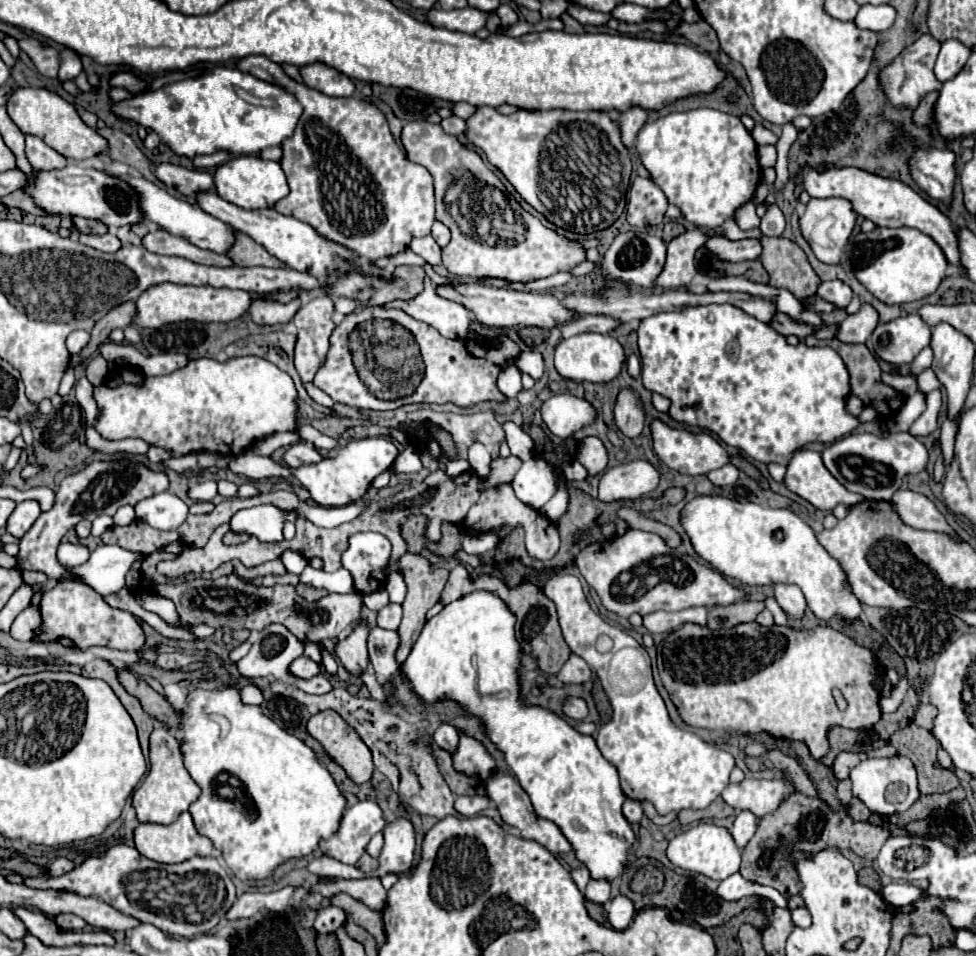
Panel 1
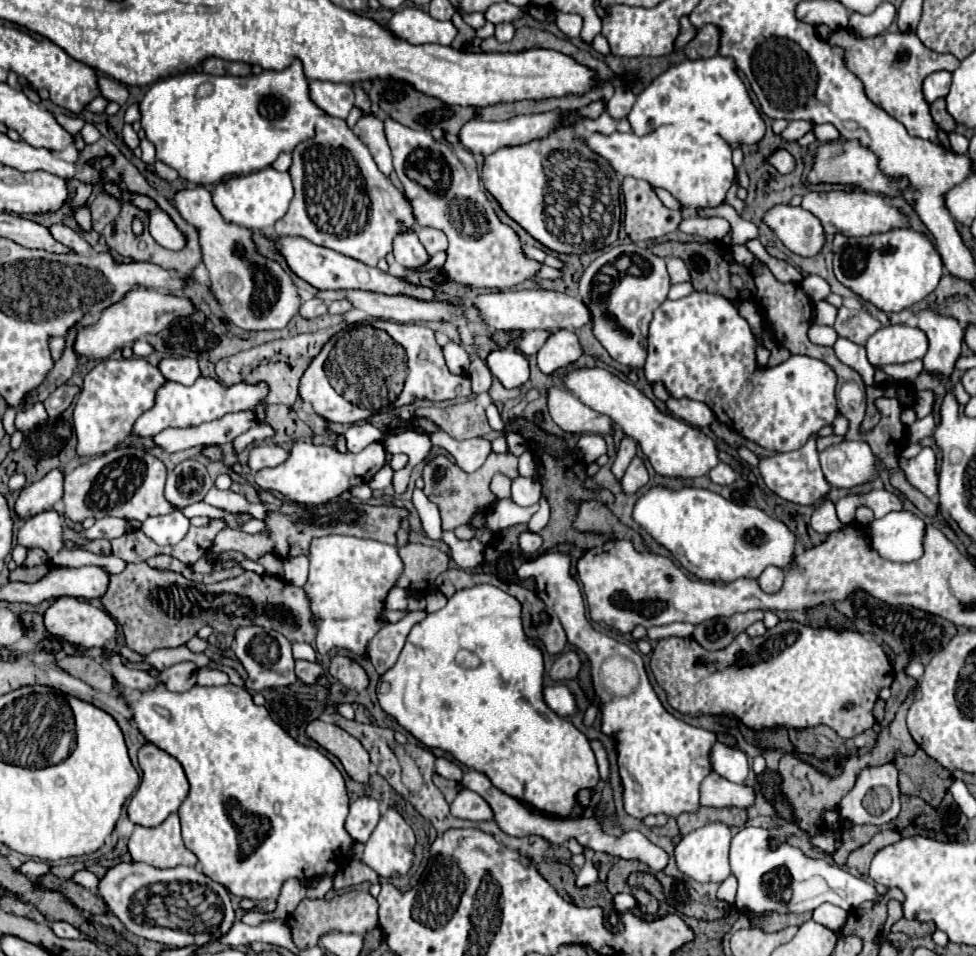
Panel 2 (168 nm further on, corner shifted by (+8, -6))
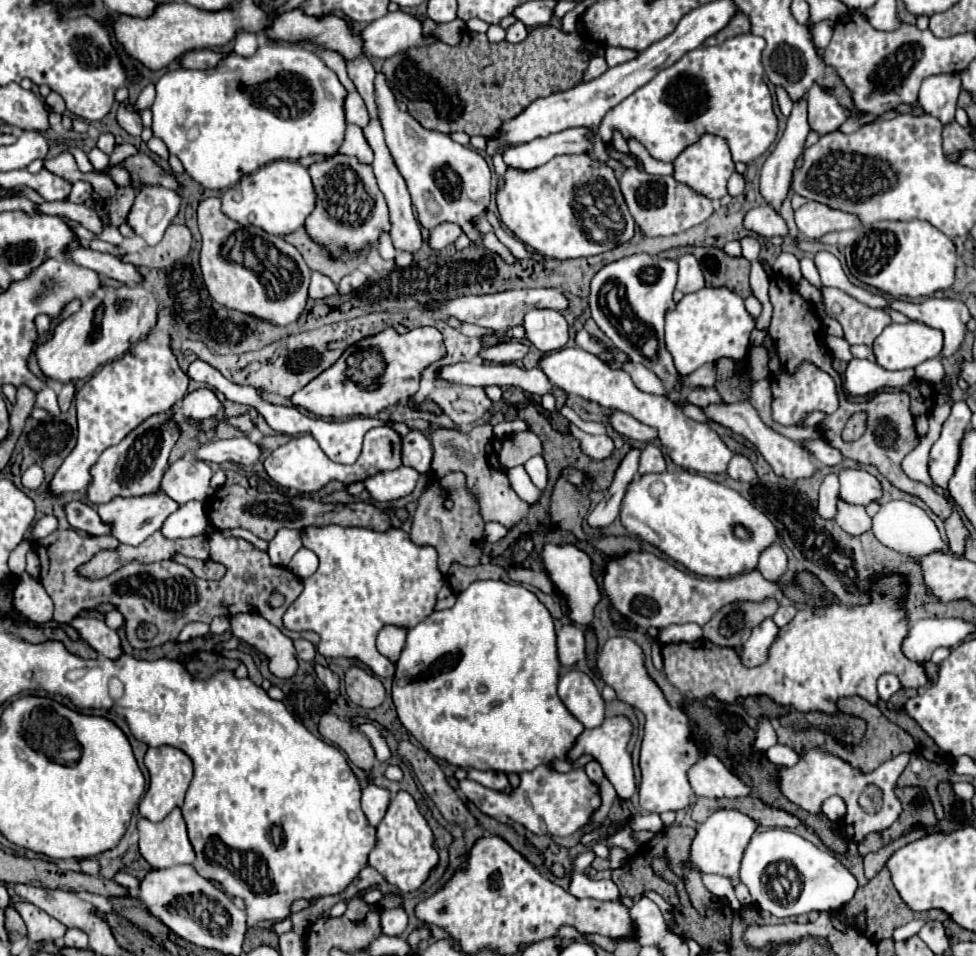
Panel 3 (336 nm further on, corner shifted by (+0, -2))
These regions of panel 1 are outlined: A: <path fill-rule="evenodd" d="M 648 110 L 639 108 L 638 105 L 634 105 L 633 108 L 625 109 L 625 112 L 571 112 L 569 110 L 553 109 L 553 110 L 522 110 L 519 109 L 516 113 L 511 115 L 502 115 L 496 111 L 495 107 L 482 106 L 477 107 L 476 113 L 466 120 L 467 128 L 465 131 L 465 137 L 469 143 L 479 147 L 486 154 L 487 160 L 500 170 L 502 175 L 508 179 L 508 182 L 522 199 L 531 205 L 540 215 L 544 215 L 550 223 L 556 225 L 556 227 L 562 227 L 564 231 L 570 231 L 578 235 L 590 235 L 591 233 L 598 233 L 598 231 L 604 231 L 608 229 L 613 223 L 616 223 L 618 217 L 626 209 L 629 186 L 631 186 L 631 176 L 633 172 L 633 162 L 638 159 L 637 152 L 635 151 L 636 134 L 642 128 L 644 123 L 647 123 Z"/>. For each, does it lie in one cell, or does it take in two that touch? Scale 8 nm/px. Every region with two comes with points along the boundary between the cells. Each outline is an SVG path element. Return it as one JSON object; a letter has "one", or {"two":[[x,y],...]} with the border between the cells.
{"A":{"two":[[610,113],[611,118],[619,129],[621,142],[634,159]]}}

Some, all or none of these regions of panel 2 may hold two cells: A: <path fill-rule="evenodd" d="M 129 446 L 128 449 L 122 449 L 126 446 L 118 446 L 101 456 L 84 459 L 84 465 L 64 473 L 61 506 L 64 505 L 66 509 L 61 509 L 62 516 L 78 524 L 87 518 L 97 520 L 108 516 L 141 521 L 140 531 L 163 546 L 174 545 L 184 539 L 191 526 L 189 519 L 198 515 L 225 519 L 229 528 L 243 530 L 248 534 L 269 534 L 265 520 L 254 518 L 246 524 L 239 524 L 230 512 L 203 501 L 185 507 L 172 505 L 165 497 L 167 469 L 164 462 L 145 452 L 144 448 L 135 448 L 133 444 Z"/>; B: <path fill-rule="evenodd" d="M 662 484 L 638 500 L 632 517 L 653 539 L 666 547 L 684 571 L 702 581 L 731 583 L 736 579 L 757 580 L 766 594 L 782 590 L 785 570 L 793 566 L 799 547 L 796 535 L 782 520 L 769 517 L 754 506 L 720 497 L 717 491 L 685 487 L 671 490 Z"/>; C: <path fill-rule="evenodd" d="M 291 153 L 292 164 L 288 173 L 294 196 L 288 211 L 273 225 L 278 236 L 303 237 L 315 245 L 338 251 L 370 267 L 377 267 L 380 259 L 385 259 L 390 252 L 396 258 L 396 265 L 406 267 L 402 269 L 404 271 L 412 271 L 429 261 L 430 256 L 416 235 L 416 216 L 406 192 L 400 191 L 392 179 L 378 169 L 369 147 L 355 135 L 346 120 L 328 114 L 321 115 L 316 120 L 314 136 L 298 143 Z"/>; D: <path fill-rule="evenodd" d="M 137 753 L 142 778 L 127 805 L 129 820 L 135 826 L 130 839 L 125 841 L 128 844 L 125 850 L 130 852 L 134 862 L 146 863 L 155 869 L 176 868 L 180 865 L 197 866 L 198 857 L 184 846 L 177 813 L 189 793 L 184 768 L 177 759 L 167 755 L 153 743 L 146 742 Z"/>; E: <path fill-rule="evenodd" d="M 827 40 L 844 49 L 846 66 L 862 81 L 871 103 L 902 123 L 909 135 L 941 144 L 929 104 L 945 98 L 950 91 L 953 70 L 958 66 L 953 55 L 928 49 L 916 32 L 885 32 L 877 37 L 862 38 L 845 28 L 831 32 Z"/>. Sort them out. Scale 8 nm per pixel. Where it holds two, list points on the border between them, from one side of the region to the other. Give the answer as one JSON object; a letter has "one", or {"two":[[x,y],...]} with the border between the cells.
{"A":{"two":[[188,520],[180,511],[174,510],[166,514],[150,515],[141,521]]},"B":{"two":[[784,572],[776,566],[769,565],[757,579]]},"C":{"two":[[414,232],[399,234],[392,241],[393,251]]},"D":{"two":[[176,813],[172,812],[156,826],[135,825]]},"E":{"two":[[952,72],[948,69],[935,70],[922,82],[923,98],[929,103]]}}

